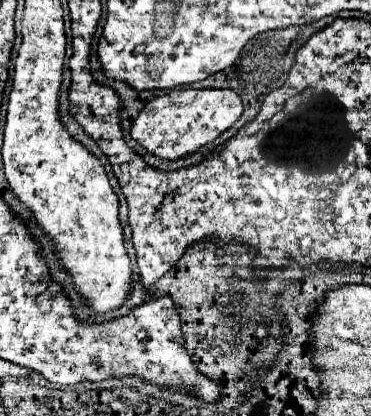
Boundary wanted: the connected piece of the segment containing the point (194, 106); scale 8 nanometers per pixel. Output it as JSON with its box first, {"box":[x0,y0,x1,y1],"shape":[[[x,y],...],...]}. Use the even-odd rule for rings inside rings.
{"box":[131,90,243,160],"shape":[[[171,90],[145,104],[131,124],[131,138],[161,160],[177,160],[195,154],[205,144],[219,138],[241,114],[243,104],[233,90]]]}

